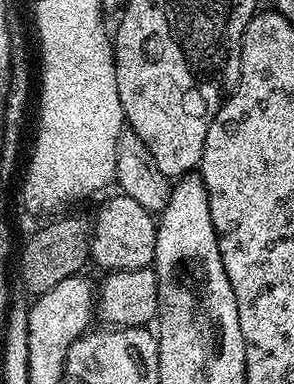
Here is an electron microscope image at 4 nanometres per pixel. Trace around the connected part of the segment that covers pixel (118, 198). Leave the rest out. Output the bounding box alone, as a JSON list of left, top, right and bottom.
[91,193,157,272]

